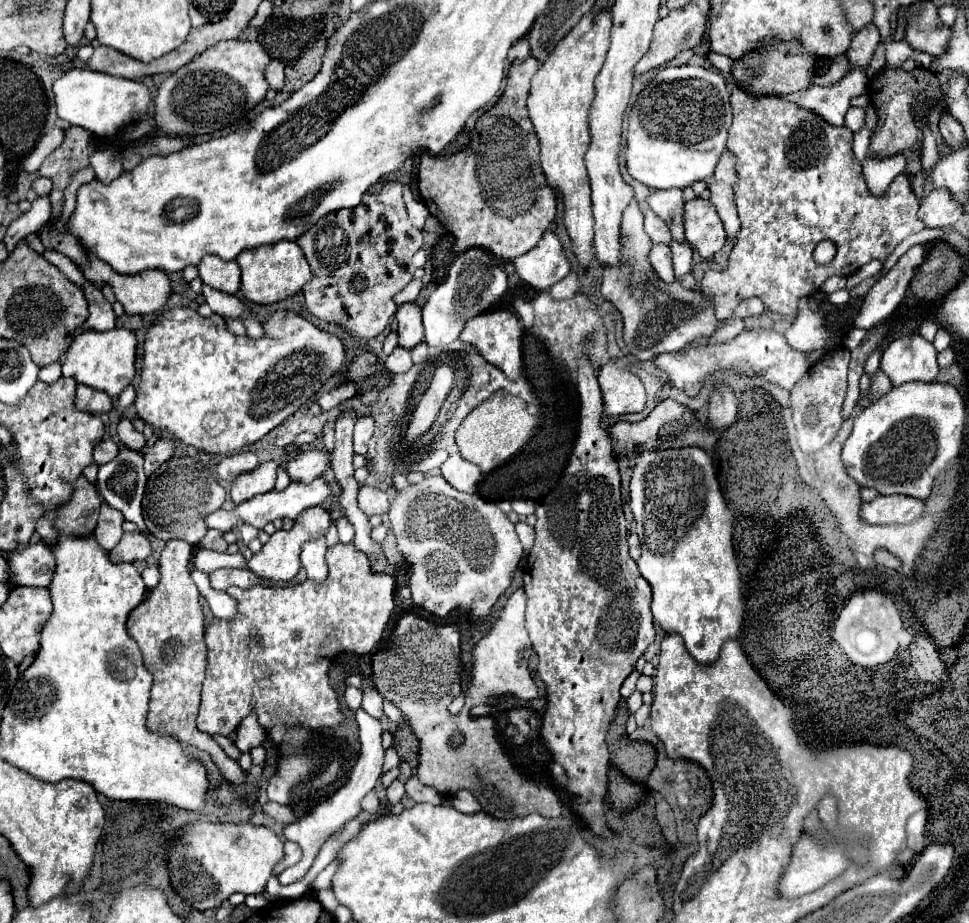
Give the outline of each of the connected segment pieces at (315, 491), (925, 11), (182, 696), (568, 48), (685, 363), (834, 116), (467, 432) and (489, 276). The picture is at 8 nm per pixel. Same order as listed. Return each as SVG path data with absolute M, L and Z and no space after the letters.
M322 476L316 478L316 480L312 480L310 484L290 482L290 486L288 486L286 490L282 490L282 492L272 490L272 492L266 492L266 494L260 494L260 496L248 500L248 502L238 504L232 512L216 510L216 512L208 514L206 524L208 524L208 528L214 528L214 530L218 530L218 532L228 532L228 530L232 530L236 524L240 524L240 522L248 522L248 524L252 524L252 526L256 526L256 528L264 528L268 522L274 522L276 518L290 518L290 520L294 520L302 510L306 510L306 508L310 508L310 506L324 504L330 496L332 496L330 484L328 484Z
M924 2L918 6L918 12L916 12L916 6L910 6L908 8L908 26L906 26L906 42L914 48L914 50L920 50L920 52L928 52L932 56L942 56L946 50L948 50L948 42L952 38L952 26L944 26L940 22L940 16L938 16L938 8L932 4L932 2Z
M168 540L160 556L160 584L150 590L144 604L136 606L126 620L128 634L138 642L144 666L152 672L152 696L148 708L148 730L162 732L162 736L176 736L182 744L196 746L208 752L222 776L234 784L246 784L246 772L224 754L224 750L204 732L196 730L196 714L200 704L200 686L206 670L204 644L204 616L198 604L200 592L190 578L192 546L184 540Z
M600 10L596 16L584 16L560 44L548 54L548 60L540 64L532 78L528 94L528 112L540 140L542 170L548 176L548 184L562 192L564 198L564 224L572 238L572 248L580 264L588 266L594 258L594 220L590 204L590 184L584 166L584 154L590 144L588 132L588 108L594 98L594 78L598 76L606 52L610 48L612 14Z
M744 330L730 342L716 344L716 346L702 346L702 348L692 346L682 356L680 354L660 354L660 356L656 356L656 366L660 370L664 370L664 374L674 382L674 386L684 390L688 396L696 396L702 382L706 380L706 376L710 372L714 372L716 368L734 370L738 374L762 374L764 372L764 376L770 382L782 386L786 390L790 390L794 386L794 382L798 378L802 378L804 372L810 368L808 354L792 350L792 346L788 346L784 336L780 336L774 330Z
M852 66L836 84L810 86L796 104L820 114L834 126L842 126L844 114L850 108L850 100L866 94L866 84L866 68Z
M494 392L488 400L478 404L456 430L456 444L462 458L476 464L482 472L490 472L514 456L534 434L538 418L526 410L526 402L508 392Z
M470 248L458 254L450 268L452 272L448 274L446 282L442 282L436 288L436 292L428 298L428 302L422 306L424 340L428 342L428 346L444 346L454 342L466 320L494 308L508 290L506 272L496 262L492 262L492 256L482 248Z

